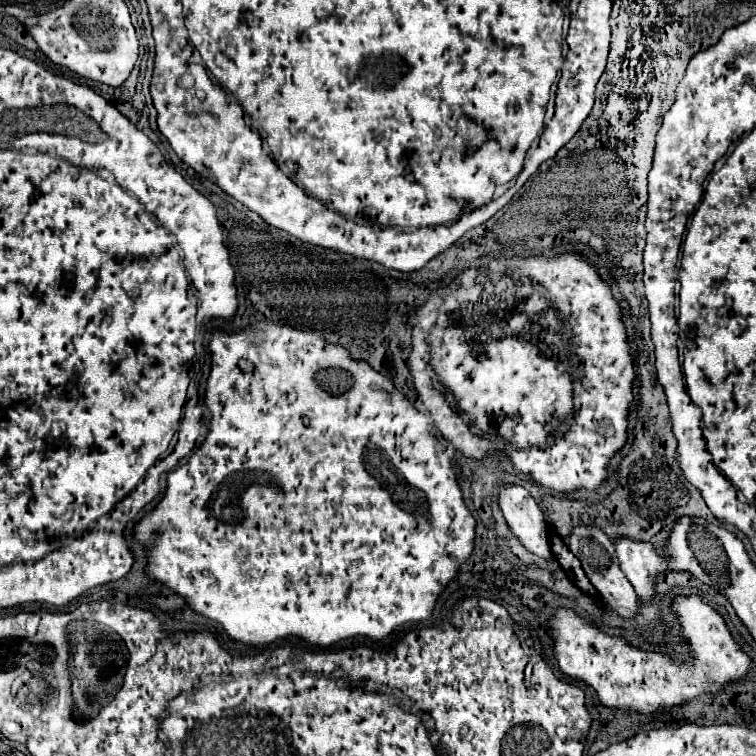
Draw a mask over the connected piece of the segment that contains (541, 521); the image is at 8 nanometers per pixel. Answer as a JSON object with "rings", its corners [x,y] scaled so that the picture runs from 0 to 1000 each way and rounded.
{"rings":[[[664,643],[661,646],[661,672],[667,685],[680,704],[680,709],[690,717],[696,728],[709,733],[712,738],[730,743],[735,741],[728,728],[728,696],[722,693],[720,677],[709,669],[706,659],[690,643]]]}

